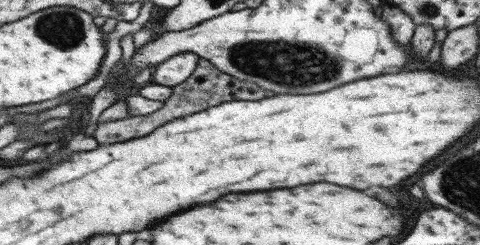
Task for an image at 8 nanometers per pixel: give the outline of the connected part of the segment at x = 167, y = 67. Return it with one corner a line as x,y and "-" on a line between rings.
179,53
153,68
153,84
173,87
179,85
193,74
199,56
195,53

